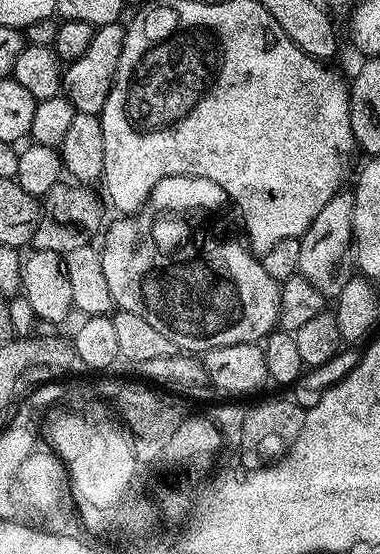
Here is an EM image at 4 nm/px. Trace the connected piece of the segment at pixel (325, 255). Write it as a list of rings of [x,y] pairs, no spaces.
[[[352,192],[336,193],[323,211],[315,215],[315,223],[303,234],[299,247],[300,280],[305,280],[317,293],[329,299],[335,299],[343,287],[355,276],[355,258],[353,255],[353,216],[355,215],[355,199]]]

